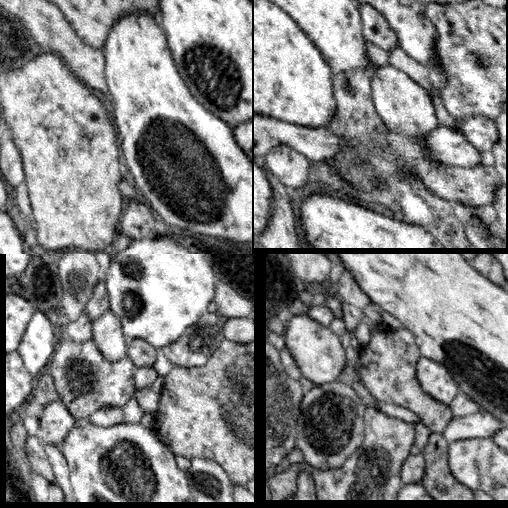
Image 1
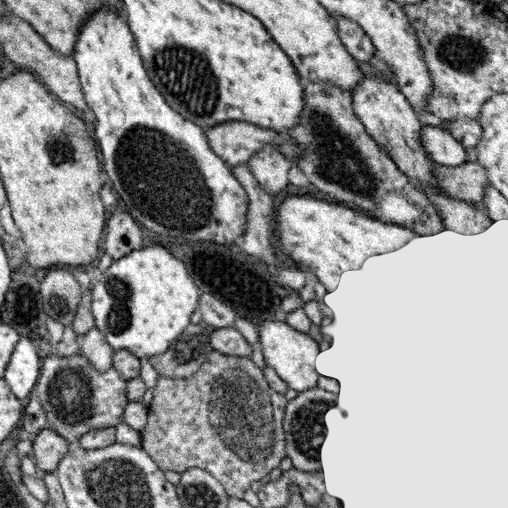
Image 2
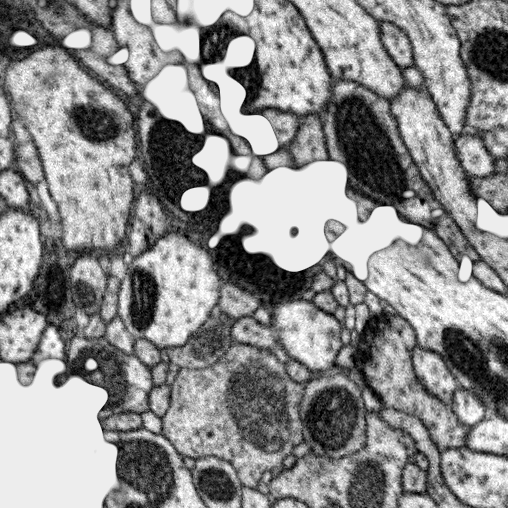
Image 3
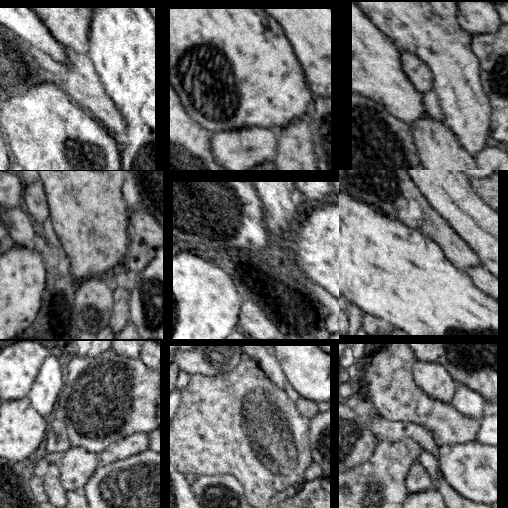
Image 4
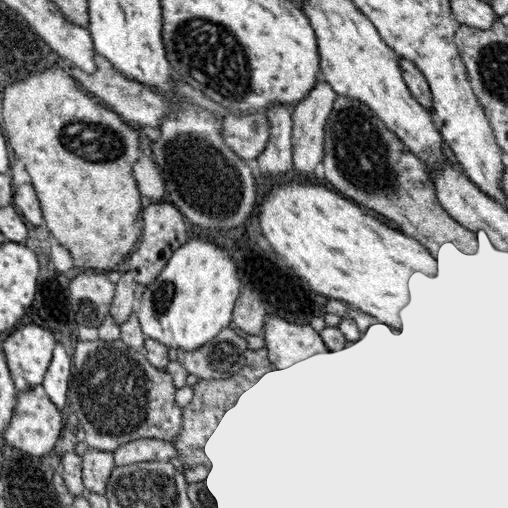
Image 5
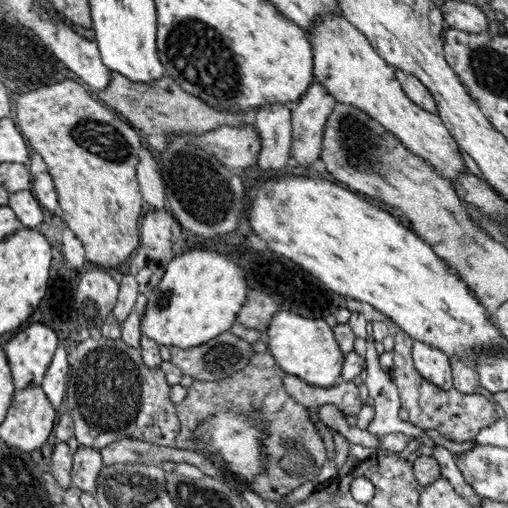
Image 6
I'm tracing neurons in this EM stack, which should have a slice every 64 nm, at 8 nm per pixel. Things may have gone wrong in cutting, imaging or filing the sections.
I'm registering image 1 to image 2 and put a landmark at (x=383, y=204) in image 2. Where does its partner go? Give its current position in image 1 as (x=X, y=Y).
(x=400, y=204)

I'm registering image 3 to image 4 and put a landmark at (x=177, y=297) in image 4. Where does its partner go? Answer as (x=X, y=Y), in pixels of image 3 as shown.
(x=161, y=284)

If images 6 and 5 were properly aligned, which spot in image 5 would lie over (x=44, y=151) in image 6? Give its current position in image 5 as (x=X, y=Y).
(x=28, y=160)

